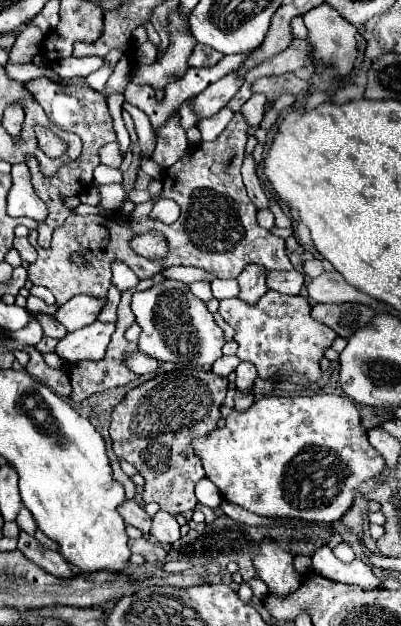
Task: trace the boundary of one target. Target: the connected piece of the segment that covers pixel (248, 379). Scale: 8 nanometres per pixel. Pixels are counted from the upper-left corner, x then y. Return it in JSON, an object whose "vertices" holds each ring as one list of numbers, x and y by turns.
{"vertices":[[240,363,236,369,236,389,250,391,256,377,256,367,252,363]]}

